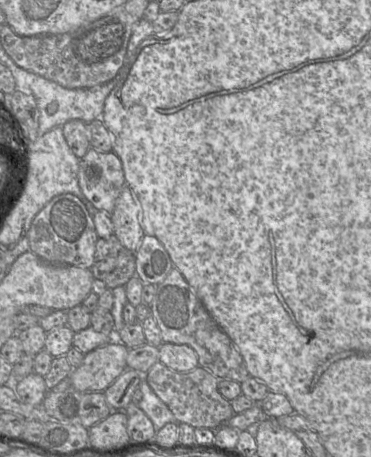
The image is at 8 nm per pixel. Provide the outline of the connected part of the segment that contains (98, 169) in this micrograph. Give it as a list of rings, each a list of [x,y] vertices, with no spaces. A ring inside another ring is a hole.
[[[90,147],[80,159],[78,181],[88,200],[98,210],[111,214],[126,185],[120,157],[115,152],[101,152]]]

